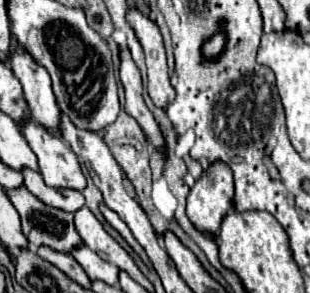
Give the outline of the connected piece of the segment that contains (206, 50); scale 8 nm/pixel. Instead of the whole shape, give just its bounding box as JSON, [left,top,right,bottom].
[201,31,227,61]

